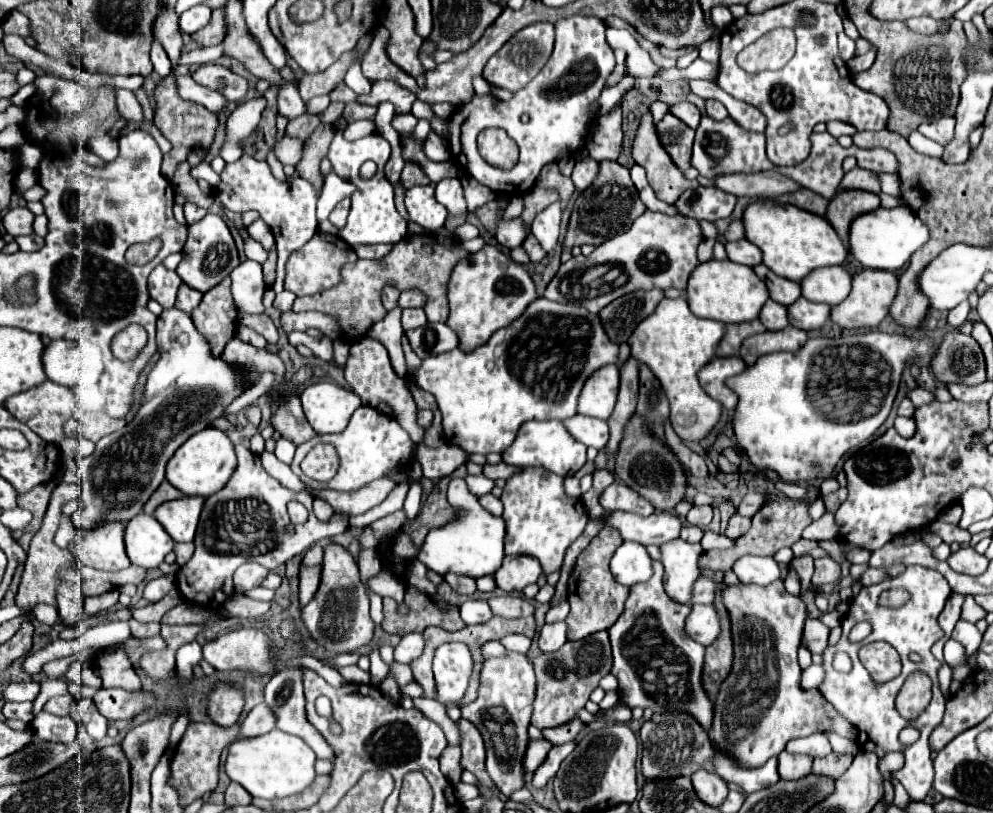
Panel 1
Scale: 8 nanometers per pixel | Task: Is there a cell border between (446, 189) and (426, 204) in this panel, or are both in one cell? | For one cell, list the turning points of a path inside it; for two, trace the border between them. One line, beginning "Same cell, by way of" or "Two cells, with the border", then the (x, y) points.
Two cells, with the border (434, 185), (436, 199), (441, 204), (443, 204), (443, 206), (447, 207), (448, 216)

